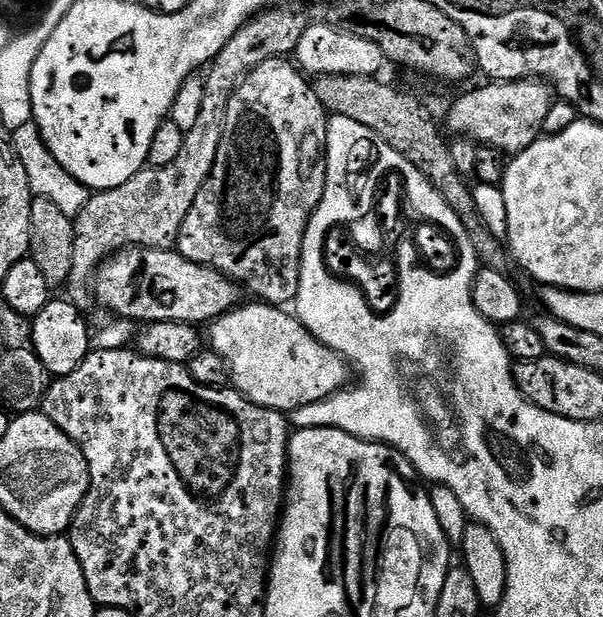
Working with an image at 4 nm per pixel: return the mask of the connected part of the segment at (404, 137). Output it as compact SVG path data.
M321 75L312 82L314 93L330 116L348 117L377 133L387 145L407 157L425 176L450 209L461 220L465 233L478 255L480 266L505 276L512 276L514 260L504 242L481 221L474 192L467 187L466 178L459 175L453 164L450 144L443 139L442 128L438 127L428 107L417 97L391 87L380 78L370 75Z

